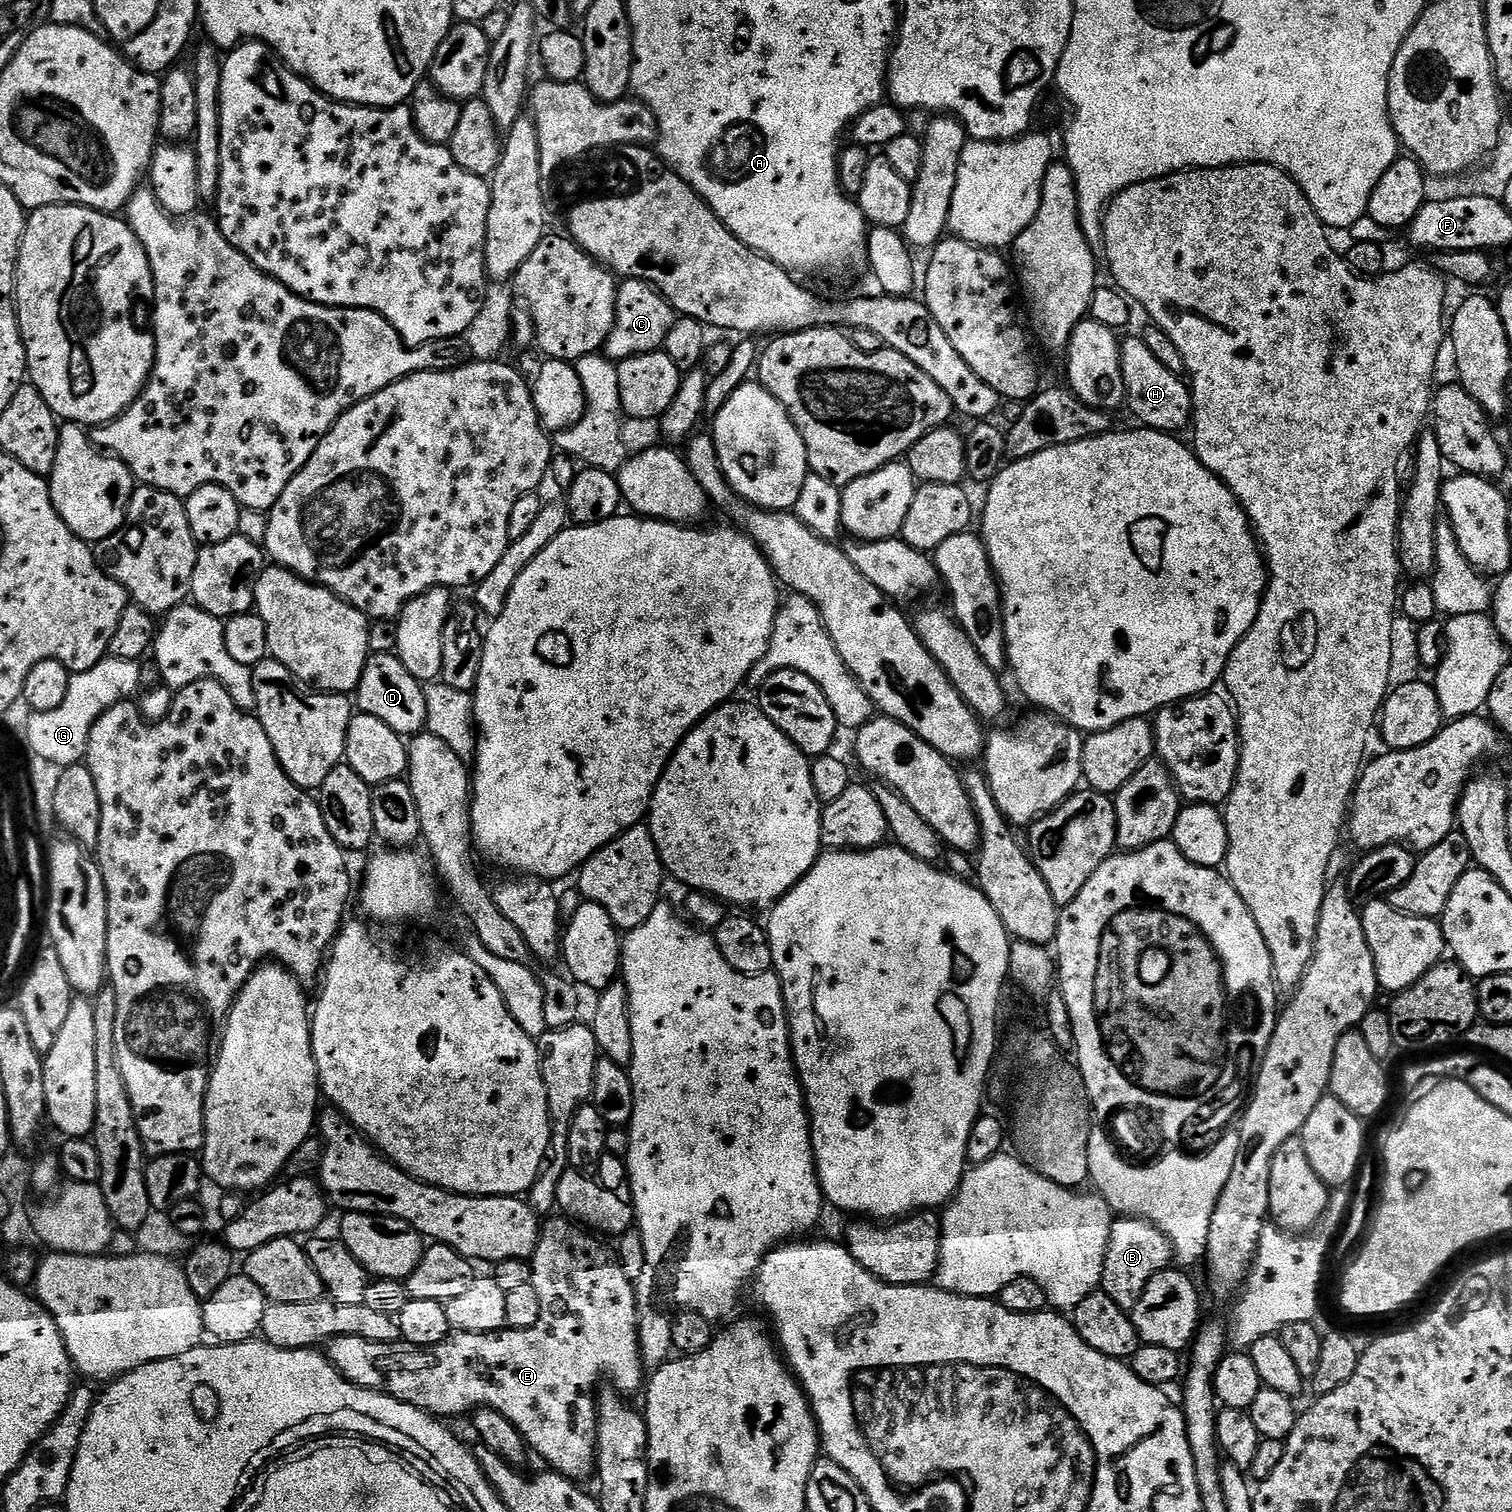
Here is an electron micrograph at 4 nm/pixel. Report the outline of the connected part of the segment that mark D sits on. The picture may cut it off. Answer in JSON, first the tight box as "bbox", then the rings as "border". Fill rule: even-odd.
{"bbox":[354,652,428,738],"border":[[[377,652],[369,655],[364,664],[362,678],[354,693],[354,704],[363,715],[378,718],[378,722],[386,722],[386,726],[399,736],[411,738],[425,731],[428,723],[424,690],[425,685],[416,680],[406,666],[402,666],[395,654]]]}

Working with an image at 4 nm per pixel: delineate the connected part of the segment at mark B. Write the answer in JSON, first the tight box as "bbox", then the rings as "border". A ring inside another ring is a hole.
{"bbox":[1100,1219,1172,1314],"border":[[[1113,1219],[1100,1288],[1110,1298],[1114,1298],[1114,1302],[1118,1302],[1123,1312],[1130,1314],[1134,1306],[1138,1306],[1138,1298],[1142,1298],[1150,1278],[1165,1271],[1172,1263],[1171,1242],[1154,1225],[1139,1219]]]}

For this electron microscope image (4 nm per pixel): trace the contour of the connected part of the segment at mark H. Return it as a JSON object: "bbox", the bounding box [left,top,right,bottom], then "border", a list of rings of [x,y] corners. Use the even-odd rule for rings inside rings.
{"bbox":[1120,336,1192,434],"border":[[[1132,336],[1120,345],[1120,366],[1124,379],[1124,399],[1126,408],[1145,428],[1156,432],[1180,434],[1189,427],[1192,418],[1192,394],[1189,385],[1181,377],[1174,375],[1154,353],[1146,347],[1146,342],[1139,336]]]}

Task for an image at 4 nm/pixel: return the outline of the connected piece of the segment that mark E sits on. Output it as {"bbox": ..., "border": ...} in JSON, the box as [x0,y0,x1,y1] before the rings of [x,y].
{"bbox":[326,1218,646,1482],"border":[[[568,1218],[559,1219],[545,1219],[543,1221],[540,1230],[540,1241],[536,1243],[536,1248],[532,1251],[530,1257],[531,1284],[534,1286],[534,1290],[538,1290],[538,1298],[542,1298],[542,1314],[538,1314],[538,1322],[534,1322],[534,1326],[530,1326],[530,1330],[514,1330],[513,1328],[505,1327],[499,1332],[453,1331],[445,1340],[429,1348],[419,1348],[413,1344],[405,1344],[403,1342],[375,1344],[374,1342],[366,1342],[366,1338],[343,1336],[342,1338],[334,1338],[327,1341],[326,1355],[328,1359],[354,1386],[369,1388],[372,1392],[380,1392],[384,1396],[401,1400],[403,1404],[420,1408],[430,1416],[437,1418],[460,1416],[463,1412],[468,1414],[478,1408],[498,1410],[498,1414],[502,1414],[505,1418],[510,1418],[510,1422],[514,1422],[514,1426],[522,1434],[525,1444],[528,1445],[535,1455],[537,1452],[548,1463],[545,1465],[551,1471],[562,1473],[568,1480],[584,1482],[587,1476],[591,1477],[593,1475],[596,1467],[596,1401],[592,1397],[594,1389],[601,1383],[599,1380],[605,1376],[608,1379],[605,1381],[610,1382],[611,1387],[621,1394],[636,1392],[639,1388],[641,1391],[646,1384],[646,1372],[644,1376],[646,1365],[640,1353],[638,1318],[636,1317],[636,1290],[633,1281],[628,1280],[626,1274],[622,1274],[620,1261],[616,1259],[615,1251],[611,1247],[607,1248],[602,1241],[595,1240],[595,1238],[600,1238],[589,1234],[583,1227],[573,1223],[572,1220]]]}

